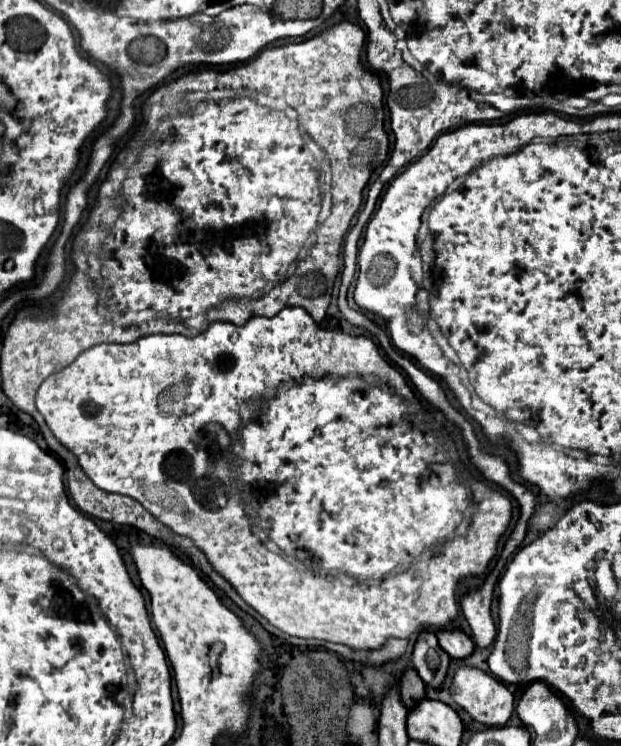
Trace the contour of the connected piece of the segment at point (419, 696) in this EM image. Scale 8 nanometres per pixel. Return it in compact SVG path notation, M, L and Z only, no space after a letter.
M408 669L402 677L400 683L400 699L404 703L404 707L410 711L418 701L426 699L426 685L422 683L422 679L418 677L418 673L414 669Z

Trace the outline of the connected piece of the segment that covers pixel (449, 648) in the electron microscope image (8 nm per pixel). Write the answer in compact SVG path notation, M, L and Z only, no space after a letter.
M452 629L452 631L438 631L438 641L440 641L440 647L454 659L466 659L472 655L474 651L474 641L464 635L460 629Z

